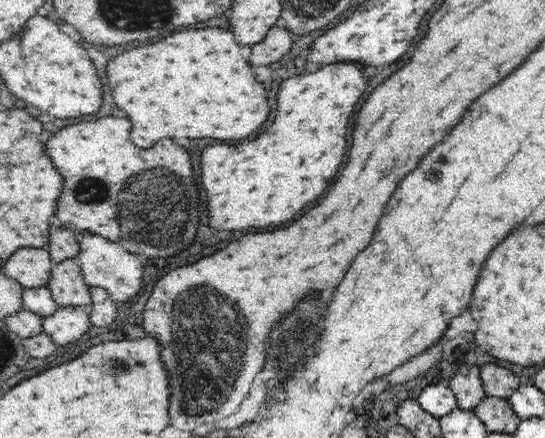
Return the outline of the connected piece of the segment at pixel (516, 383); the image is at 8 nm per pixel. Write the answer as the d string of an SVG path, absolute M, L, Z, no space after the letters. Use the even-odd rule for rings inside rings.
M496 364L481 366L480 375L486 396L508 400L521 387L521 379L512 370Z

